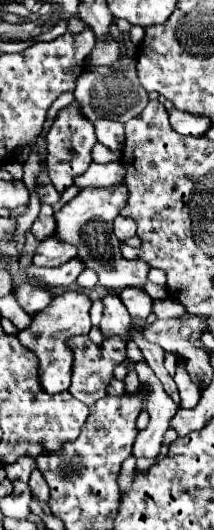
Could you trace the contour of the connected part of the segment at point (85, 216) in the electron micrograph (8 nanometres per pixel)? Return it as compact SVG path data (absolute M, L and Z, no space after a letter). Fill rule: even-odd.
M125 182L113 184L109 188L85 188L79 196L67 202L57 214L57 238L79 248L79 258L99 274L99 282L109 290L119 290L125 286L143 286L147 280L149 264L141 260L125 260L119 252L119 238L113 234L113 220L119 210L127 204L129 192Z

